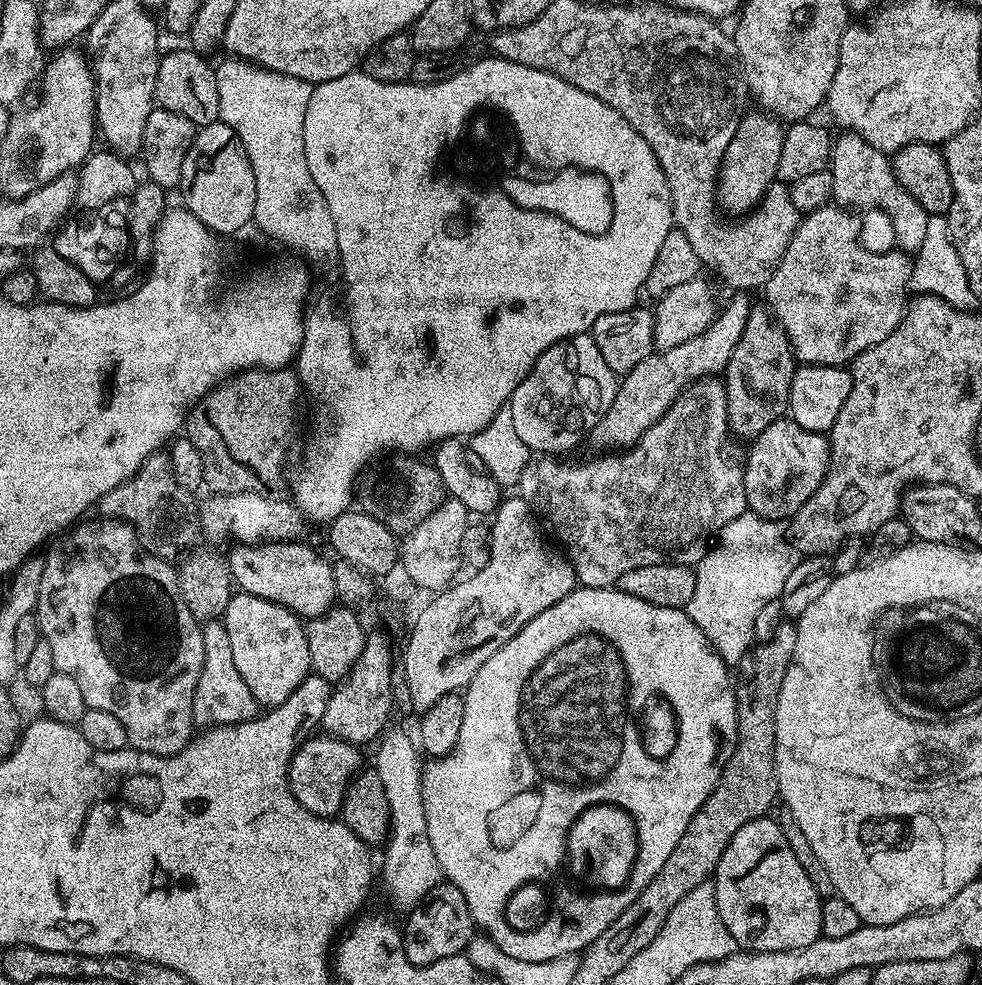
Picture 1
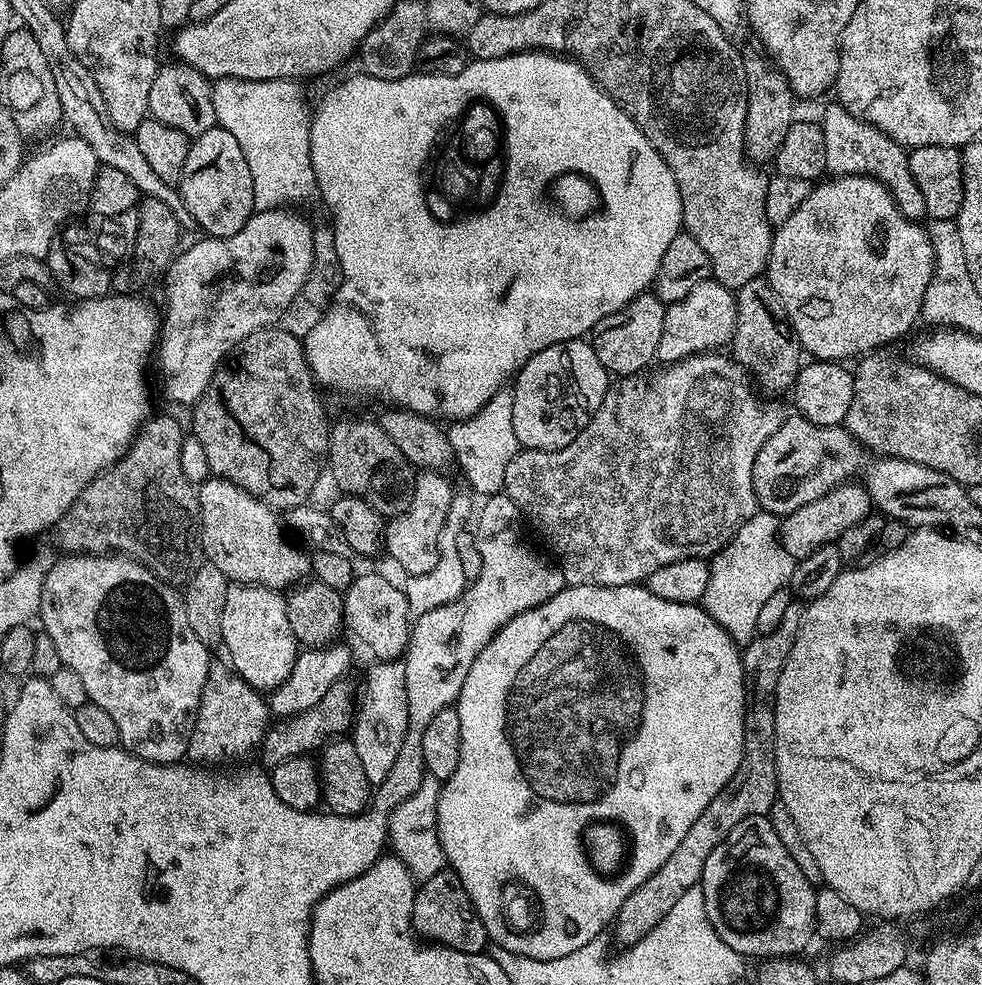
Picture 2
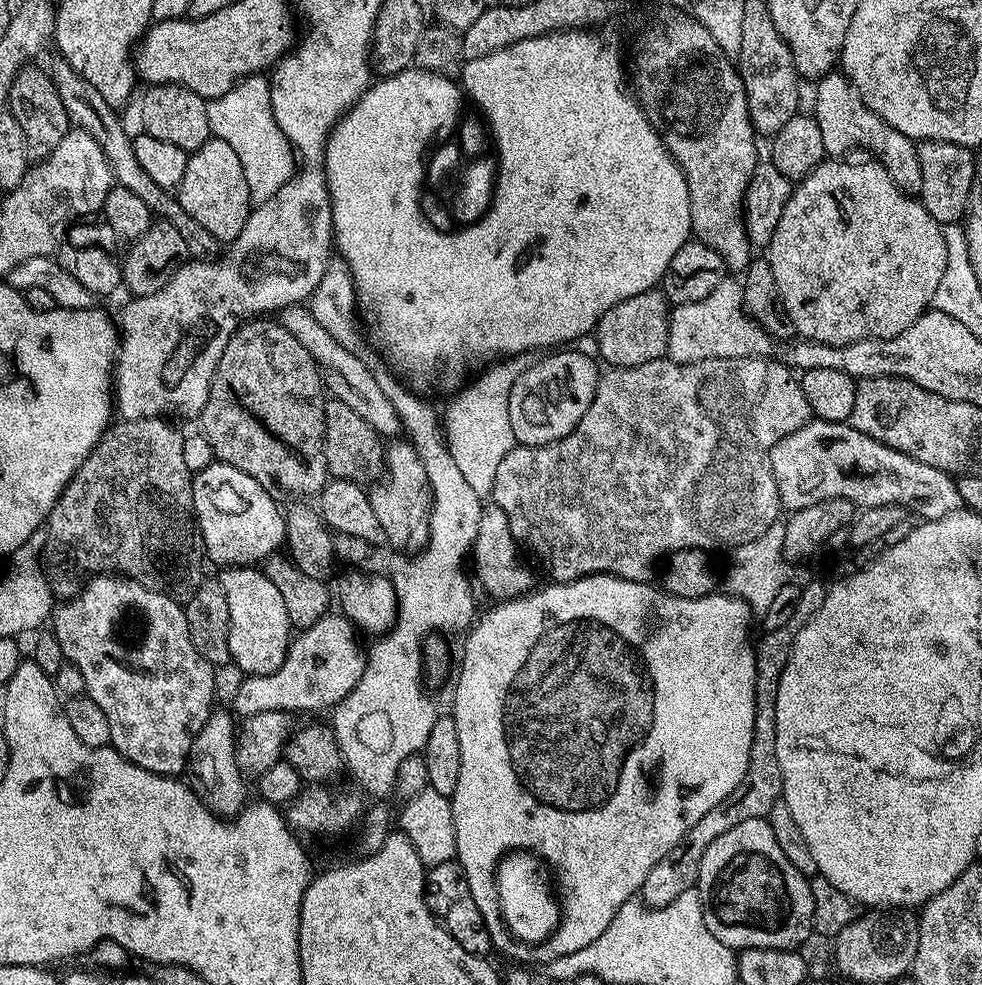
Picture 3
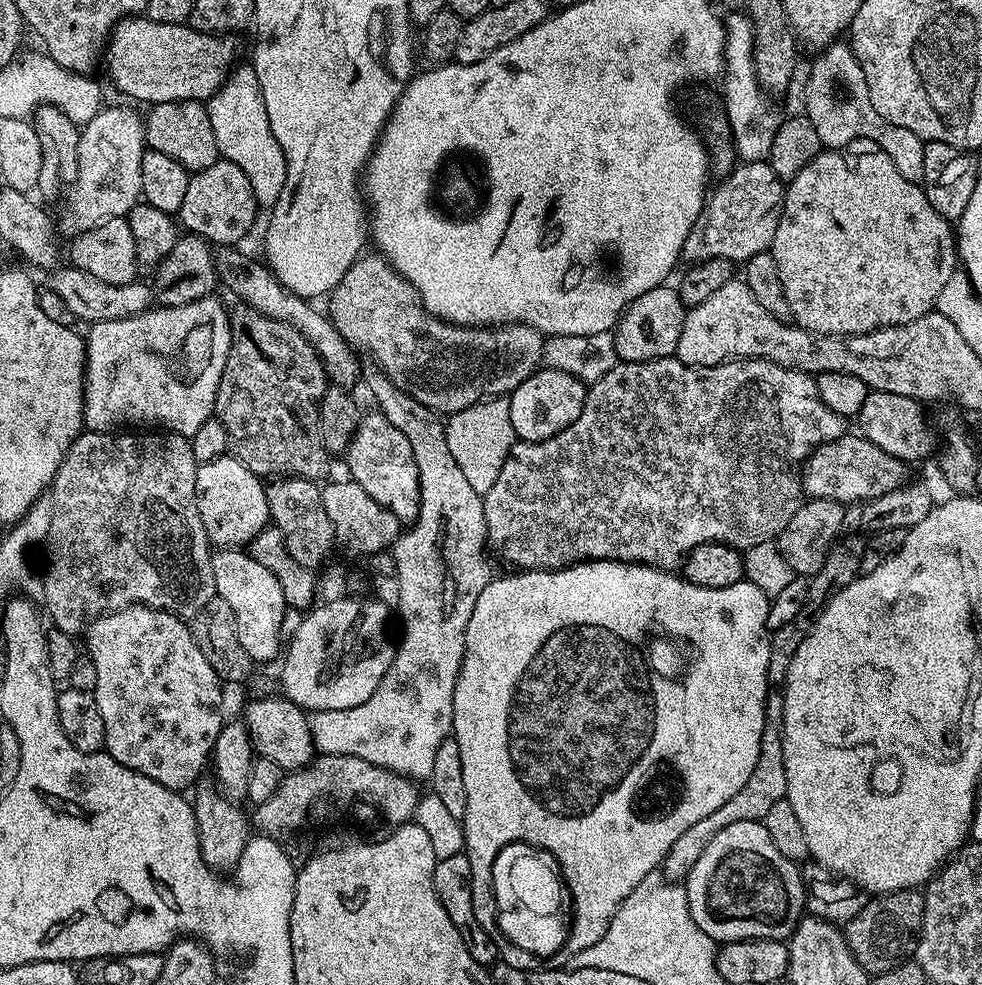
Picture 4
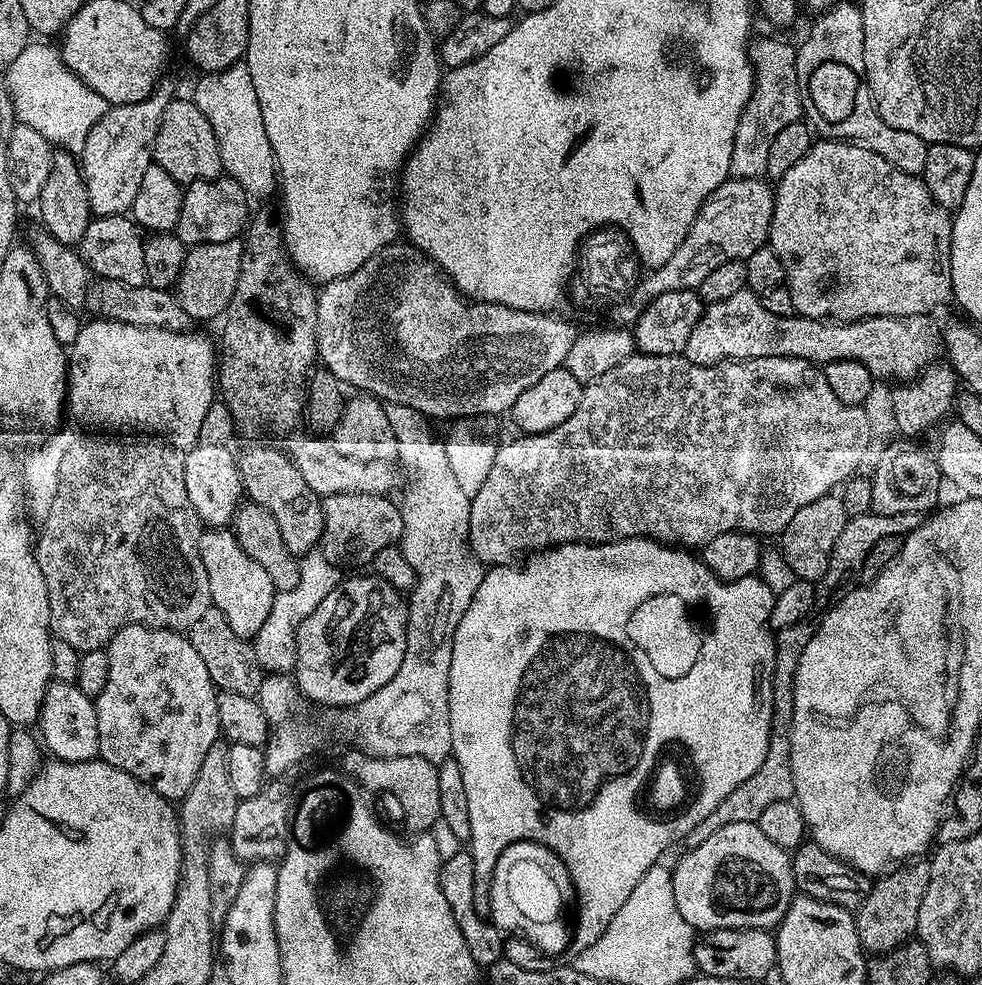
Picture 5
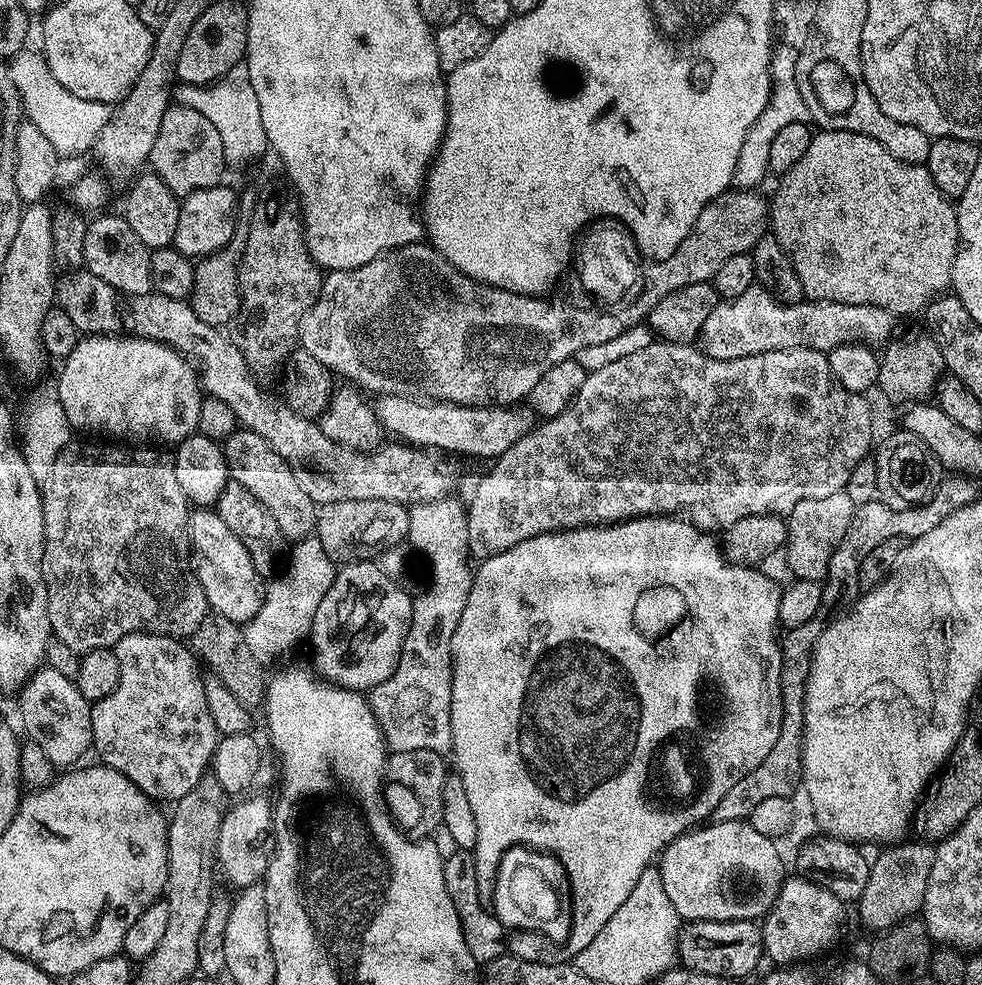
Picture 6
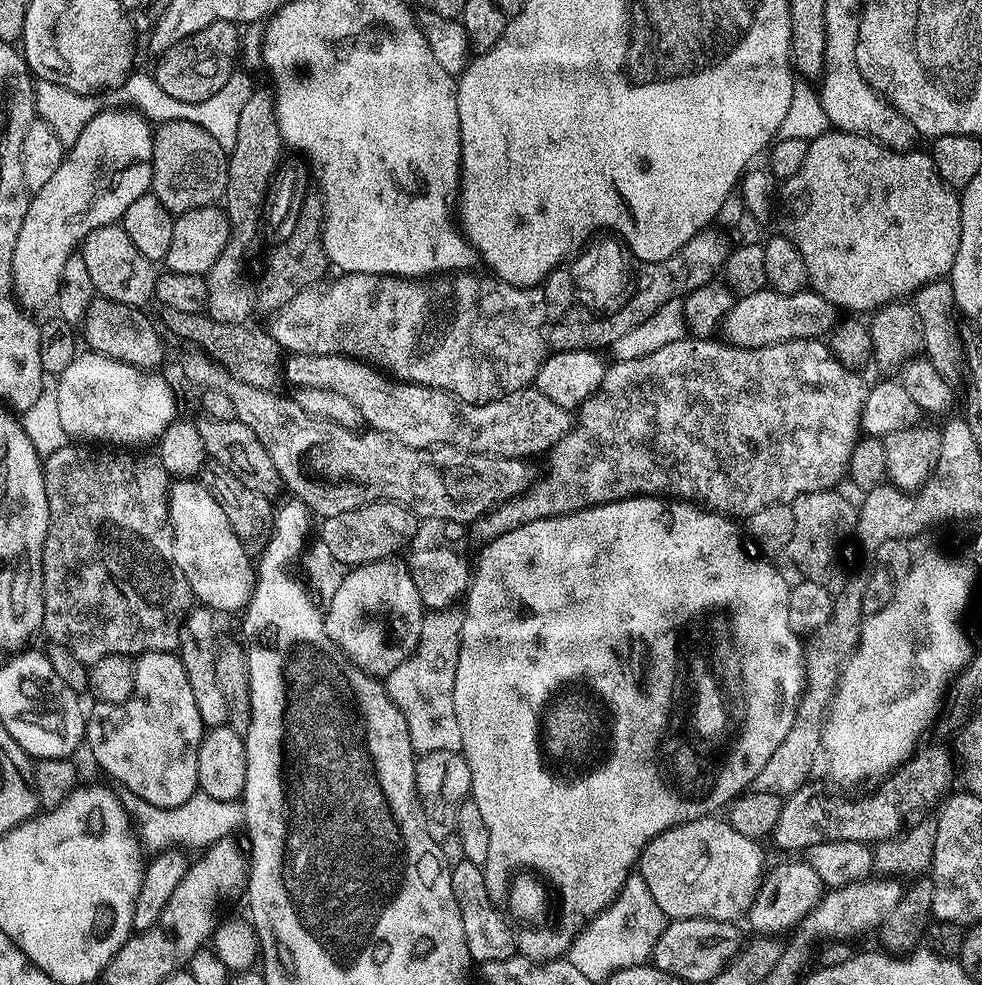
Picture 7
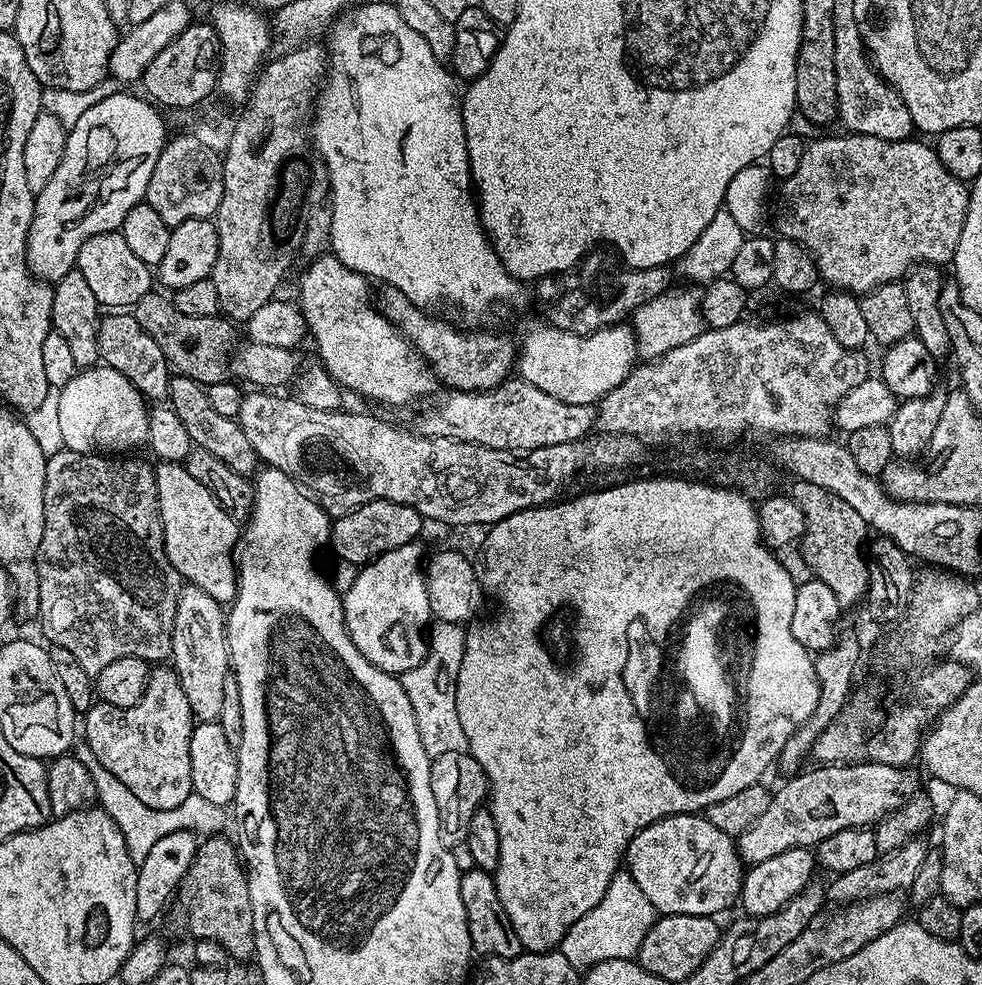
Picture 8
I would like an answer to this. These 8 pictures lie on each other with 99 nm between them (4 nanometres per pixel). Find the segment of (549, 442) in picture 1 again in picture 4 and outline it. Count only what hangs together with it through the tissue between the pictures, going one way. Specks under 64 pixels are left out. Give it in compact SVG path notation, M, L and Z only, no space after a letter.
M541 367L510 393L510 422L521 441L545 440L566 430L582 414L586 385L562 370Z

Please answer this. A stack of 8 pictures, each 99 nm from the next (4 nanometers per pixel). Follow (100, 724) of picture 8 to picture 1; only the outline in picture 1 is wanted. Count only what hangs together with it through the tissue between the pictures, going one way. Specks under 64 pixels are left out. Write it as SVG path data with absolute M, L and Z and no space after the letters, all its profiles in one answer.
M104 518L99 522L101 524L77 523L75 526L69 527L47 549L49 552L46 552L44 556L42 586L38 586L38 602L34 609L36 623L40 625L40 635L43 640L50 642L50 651L54 653L56 671L62 674L70 674L70 678L74 678L74 682L78 682L78 687L82 689L82 698L86 698L88 707L106 710L106 714L114 714L114 718L118 718L118 722L122 722L122 726L126 726L126 734L131 747L155 756L173 756L181 752L194 736L192 722L194 690L198 686L198 678L202 674L202 666L204 665L202 628L194 618L194 614L190 614L190 610L182 598L177 569L169 561L147 552L140 545L140 539L137 538L136 531L128 524L111 518Z

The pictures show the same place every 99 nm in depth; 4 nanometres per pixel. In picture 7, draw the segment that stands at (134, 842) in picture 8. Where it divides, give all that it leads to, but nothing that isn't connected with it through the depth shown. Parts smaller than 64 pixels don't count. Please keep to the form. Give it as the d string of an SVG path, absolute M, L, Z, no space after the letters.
M120 788L118 795L122 806L128 811L138 829L143 847L147 851L149 848L149 853L152 854L179 848L203 850L214 842L235 833L235 828L244 824L244 805L240 800L210 798L210 794L199 790L186 802L182 802L182 806L174 806L173 808L154 806L150 802L146 802L146 798L138 798L138 794L125 788Z

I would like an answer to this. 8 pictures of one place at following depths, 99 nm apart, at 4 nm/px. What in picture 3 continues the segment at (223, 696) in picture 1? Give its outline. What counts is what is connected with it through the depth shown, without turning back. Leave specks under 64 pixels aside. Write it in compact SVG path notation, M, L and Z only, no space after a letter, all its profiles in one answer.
M214 710L208 716L206 726L194 738L194 746L188 755L188 767L186 772L186 783L193 792L199 796L200 801L205 804L214 813L217 814L235 814L245 807L244 784L246 778L240 772L240 767L236 761L236 737L238 735L237 721L232 721L232 716L228 712Z

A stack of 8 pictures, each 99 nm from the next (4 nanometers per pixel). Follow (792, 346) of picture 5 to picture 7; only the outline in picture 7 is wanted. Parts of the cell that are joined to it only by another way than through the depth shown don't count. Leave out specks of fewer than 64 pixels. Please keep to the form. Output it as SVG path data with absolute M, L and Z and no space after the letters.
M763 288L758 294L746 294L733 303L722 323L723 339L736 348L765 348L785 340L824 338L838 323L838 310L818 293L805 290L798 294L773 292Z

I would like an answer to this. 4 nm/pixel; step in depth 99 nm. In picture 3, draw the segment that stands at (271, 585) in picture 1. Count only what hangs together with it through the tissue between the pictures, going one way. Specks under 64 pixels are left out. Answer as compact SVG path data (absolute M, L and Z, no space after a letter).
M214 462L206 470L195 473L192 478L192 497L196 507L196 522L200 525L200 537L209 561L219 566L256 566L277 555L285 543L286 516L278 505L277 497L266 491L250 474L242 474L229 464Z

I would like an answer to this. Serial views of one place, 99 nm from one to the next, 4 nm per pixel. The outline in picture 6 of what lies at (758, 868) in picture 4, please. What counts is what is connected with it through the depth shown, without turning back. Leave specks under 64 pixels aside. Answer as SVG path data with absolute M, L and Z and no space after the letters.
M742 820L734 822L705 823L687 832L682 833L674 842L664 847L664 851L658 857L658 867L662 886L666 888L666 898L678 910L681 921L694 920L754 920L759 921L767 916L780 885L786 879L784 864L780 861L780 852L775 848L773 837L766 834L758 834L754 826Z

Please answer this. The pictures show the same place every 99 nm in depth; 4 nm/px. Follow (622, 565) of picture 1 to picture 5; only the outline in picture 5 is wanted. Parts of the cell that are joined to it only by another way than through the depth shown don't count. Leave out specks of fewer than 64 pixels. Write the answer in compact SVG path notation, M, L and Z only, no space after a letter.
M633 354L597 380L584 384L578 410L574 410L562 426L554 426L554 430L549 432L520 434L517 440L504 445L501 443L497 447L494 466L490 466L490 474L486 482L482 482L482 490L471 496L468 545L481 564L499 566L512 564L512 556L519 552L535 554L545 548L556 548L559 544L614 544L617 540L629 540L635 536L646 536L650 540L659 540L669 546L683 546L688 550L699 549L708 544L710 538L731 532L748 532L761 538L779 537L790 518L794 518L802 506L810 506L810 502L828 496L831 488L832 491L839 489L845 480L861 471L860 463L867 458L868 447L872 444L872 424L864 411L861 405L839 400L834 390L830 390L830 382L826 382L823 367L802 358L771 356L753 360L725 360L723 364L695 364L683 354Z

